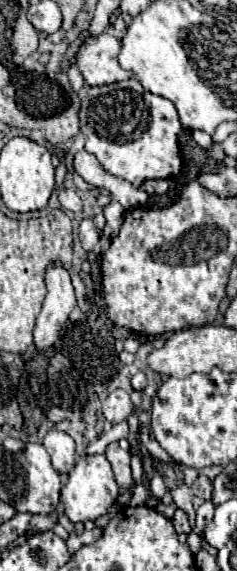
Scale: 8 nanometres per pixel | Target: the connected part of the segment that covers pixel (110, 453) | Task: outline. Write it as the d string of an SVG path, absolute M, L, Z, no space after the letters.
M118 442L108 444L106 448L106 458L112 464L112 472L116 476L116 482L120 486L120 494L132 484L132 474L130 474L130 454L120 448Z

